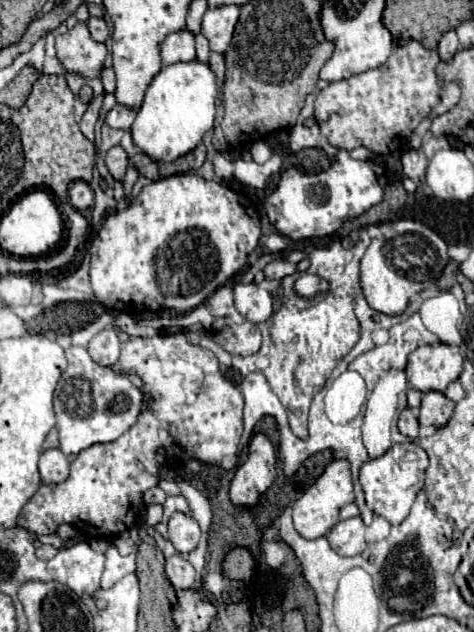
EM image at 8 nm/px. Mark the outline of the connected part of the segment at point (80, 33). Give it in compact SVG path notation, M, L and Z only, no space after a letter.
M78 22L72 30L60 36L56 48L62 66L70 72L94 78L104 68L106 46L90 38L90 32L84 22Z

